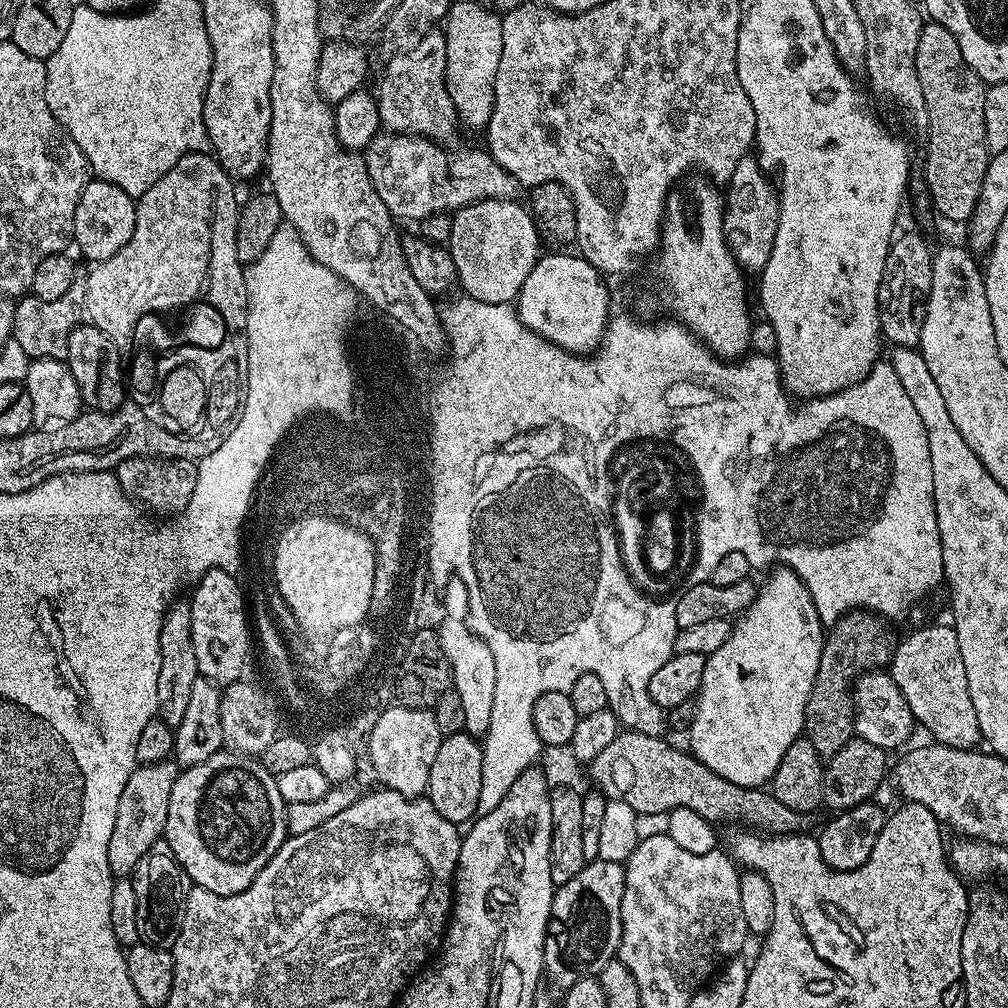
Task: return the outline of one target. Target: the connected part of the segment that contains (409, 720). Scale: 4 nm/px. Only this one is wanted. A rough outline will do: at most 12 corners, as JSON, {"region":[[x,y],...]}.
{"region":[[393,703],[366,758],[383,787],[427,793],[441,739],[428,708]]}

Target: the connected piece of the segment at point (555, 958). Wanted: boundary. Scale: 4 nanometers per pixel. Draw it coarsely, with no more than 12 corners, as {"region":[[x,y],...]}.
{"region":[[625,865],[553,891],[544,971],[560,990],[617,959]]}

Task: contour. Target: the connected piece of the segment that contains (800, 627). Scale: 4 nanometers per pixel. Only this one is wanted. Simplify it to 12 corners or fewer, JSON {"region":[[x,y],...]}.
{"region":[[773,567],[706,657],[690,751],[764,788],[804,731],[826,625]]}

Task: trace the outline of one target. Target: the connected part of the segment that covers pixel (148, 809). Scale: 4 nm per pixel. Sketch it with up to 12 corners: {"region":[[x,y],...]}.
{"region":[[175,759],[140,764],[118,798],[108,861],[128,878],[161,843]]}

